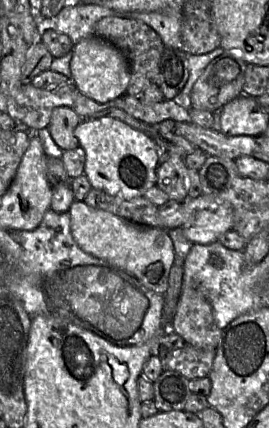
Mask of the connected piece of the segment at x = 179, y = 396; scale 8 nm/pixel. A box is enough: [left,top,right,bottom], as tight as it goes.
[153,370,191,412]

